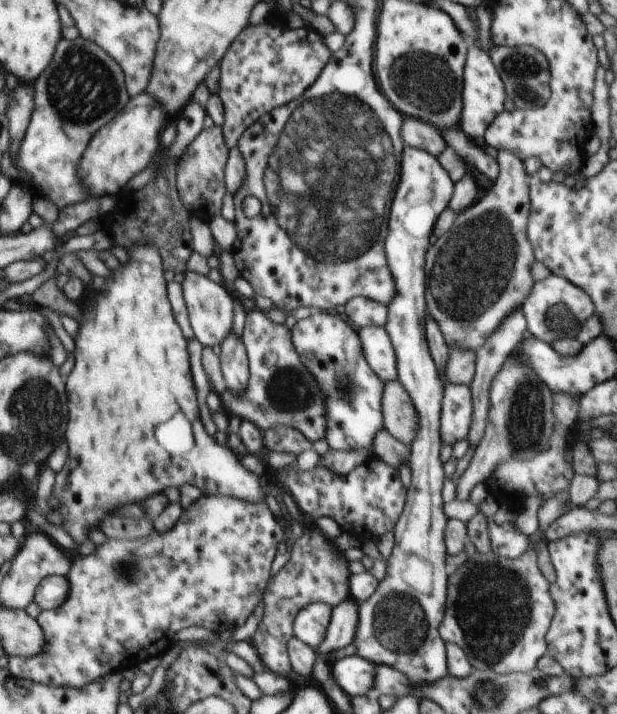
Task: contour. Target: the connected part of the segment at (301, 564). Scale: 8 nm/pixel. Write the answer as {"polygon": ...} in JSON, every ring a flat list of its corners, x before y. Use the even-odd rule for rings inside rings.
{"polygon":[[306,530,294,542,288,562,269,580,263,595,264,616,252,640,252,645,265,669,282,676,288,676,291,672,286,644,294,637,292,624,296,614,304,606,322,601,334,607,350,598,350,588,348,588,352,575,350,564,343,553,340,553,324,533,318,530]]}

